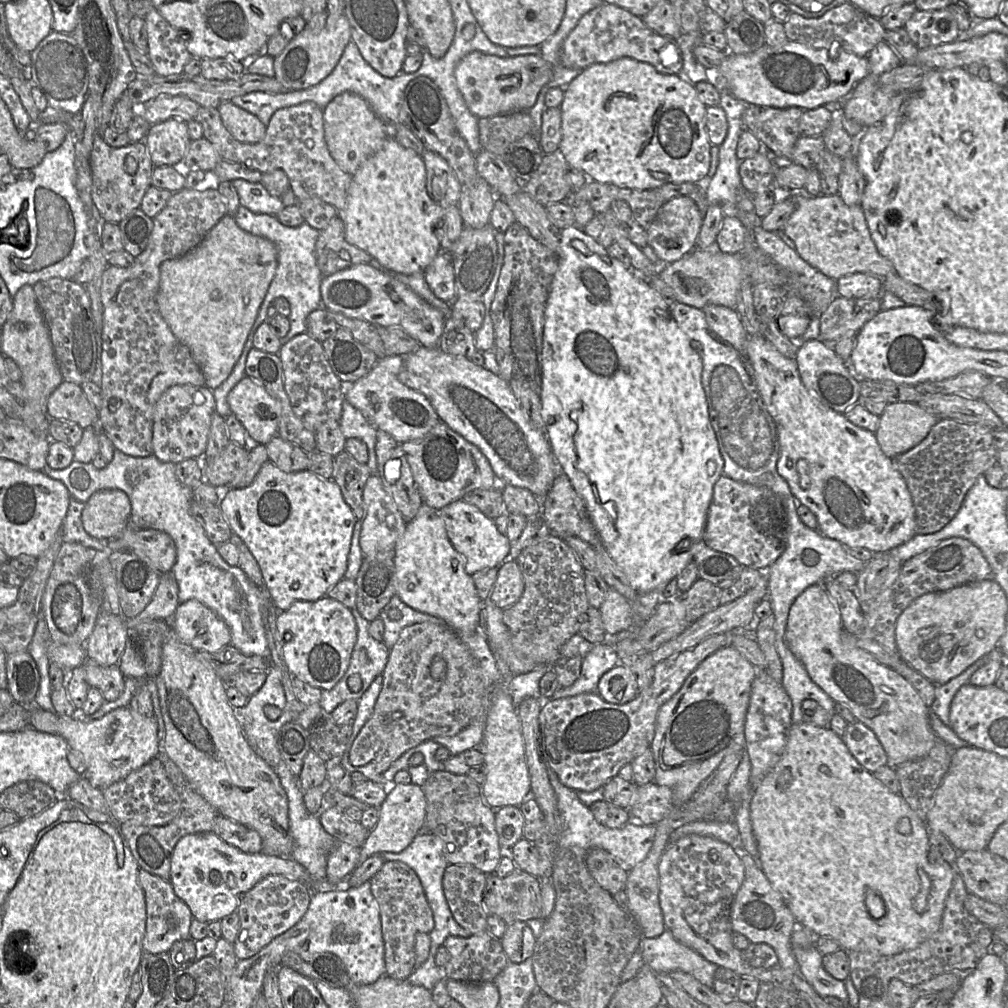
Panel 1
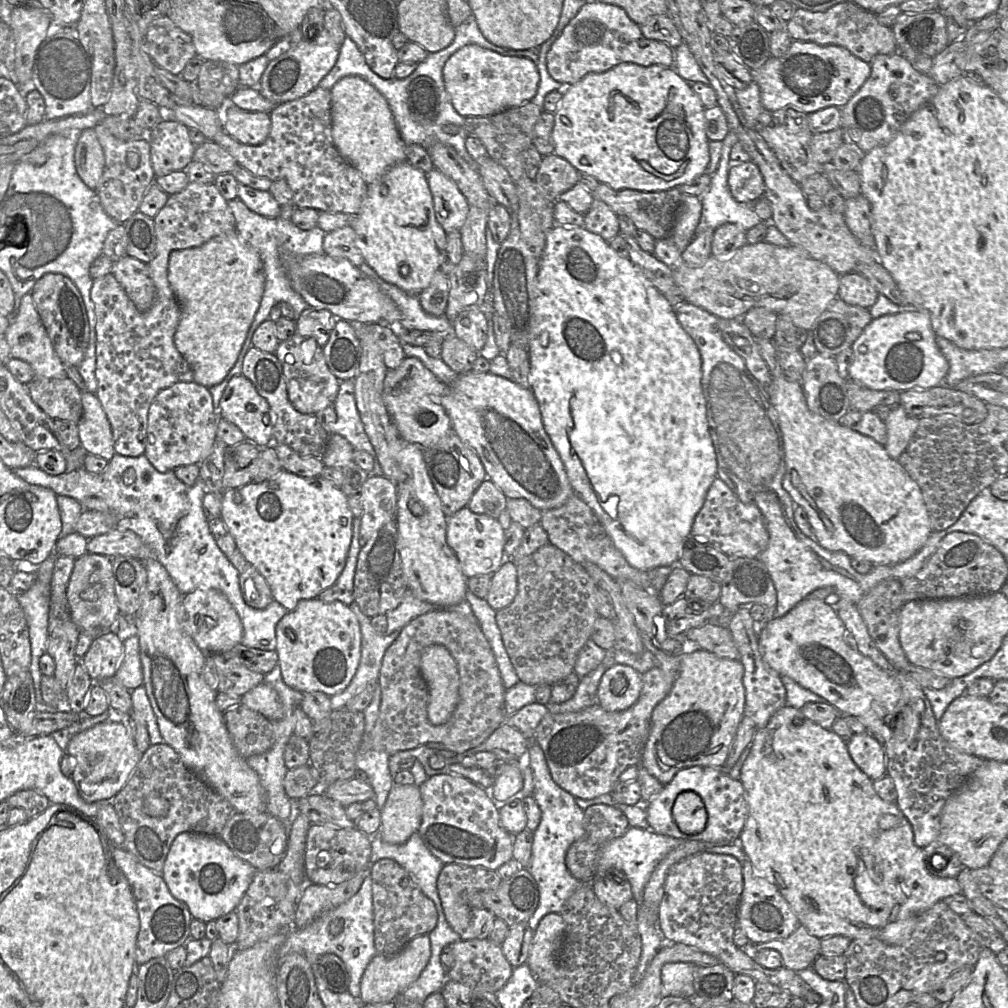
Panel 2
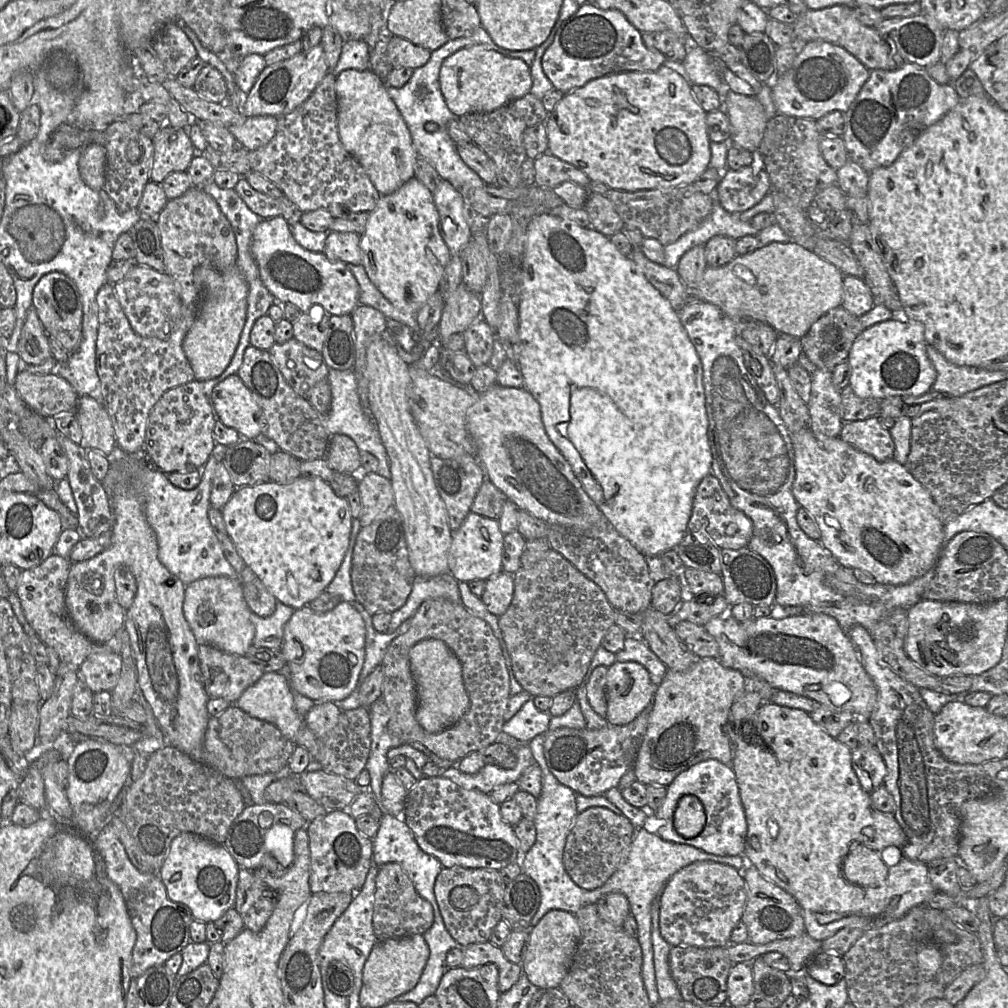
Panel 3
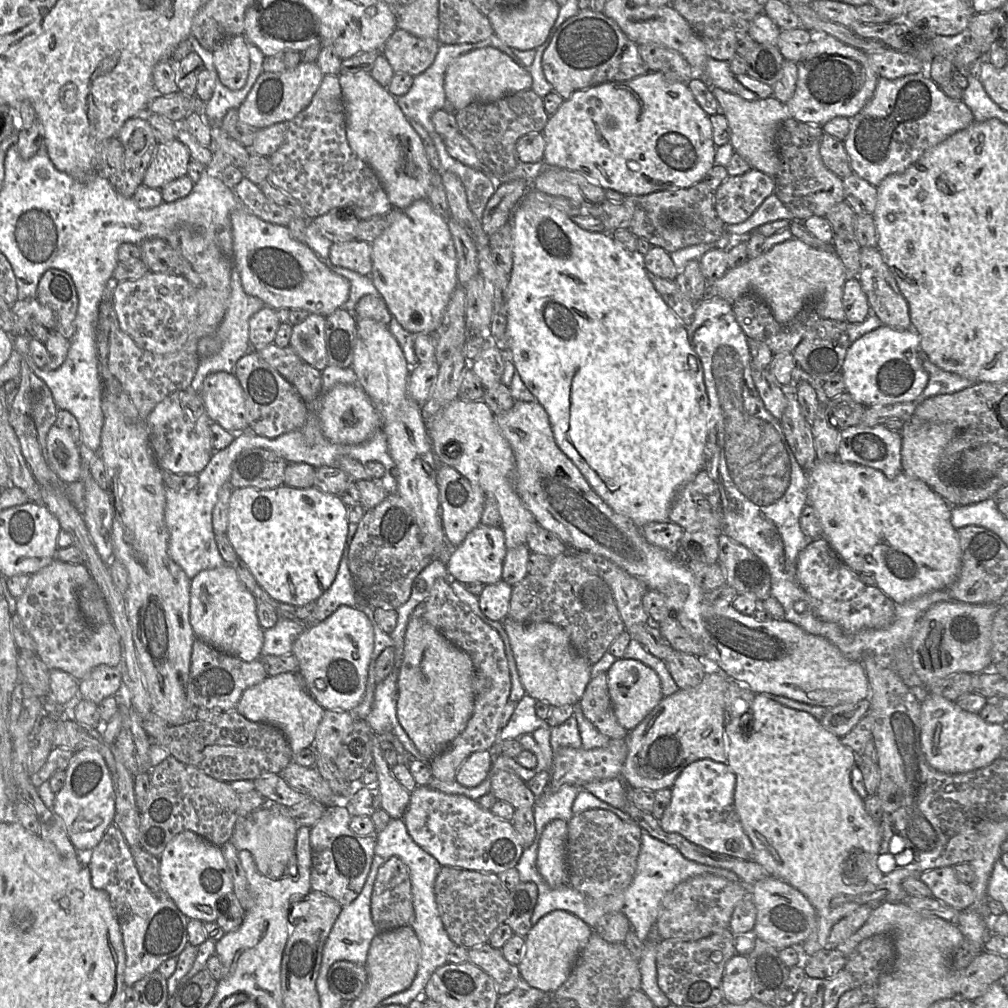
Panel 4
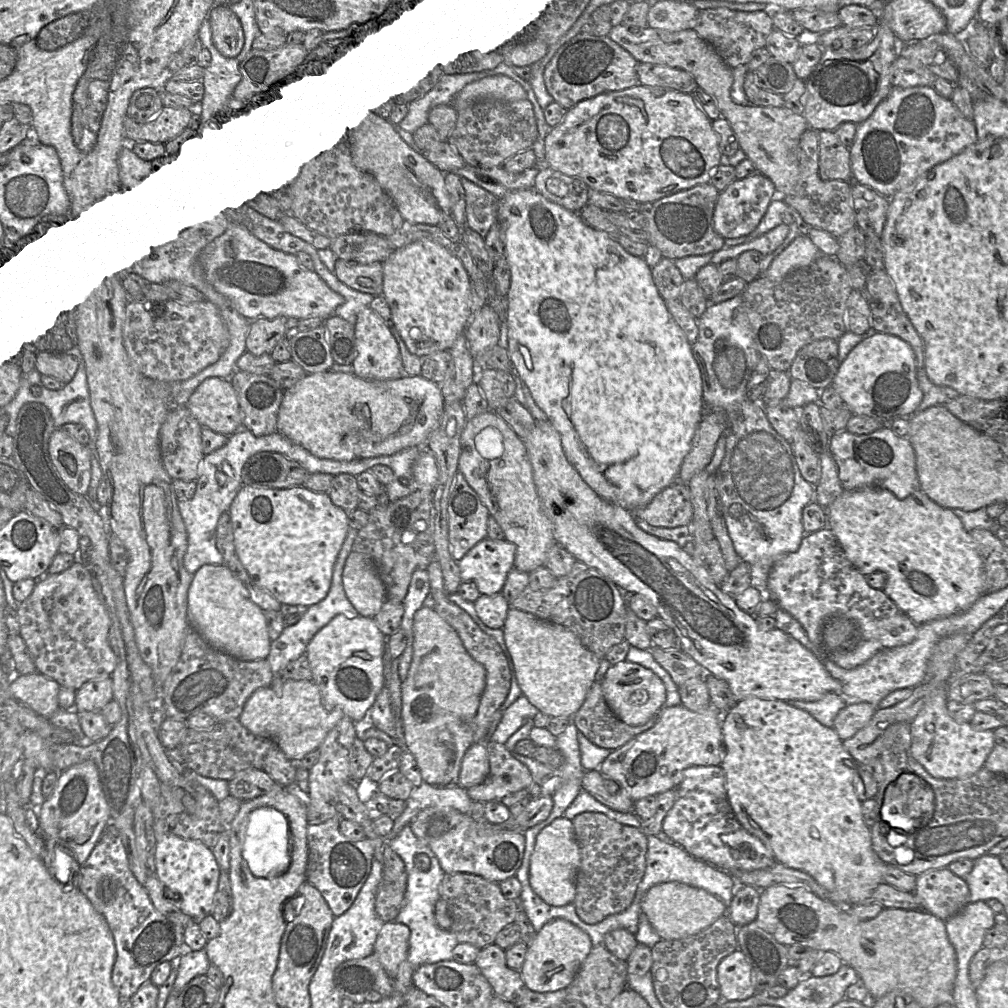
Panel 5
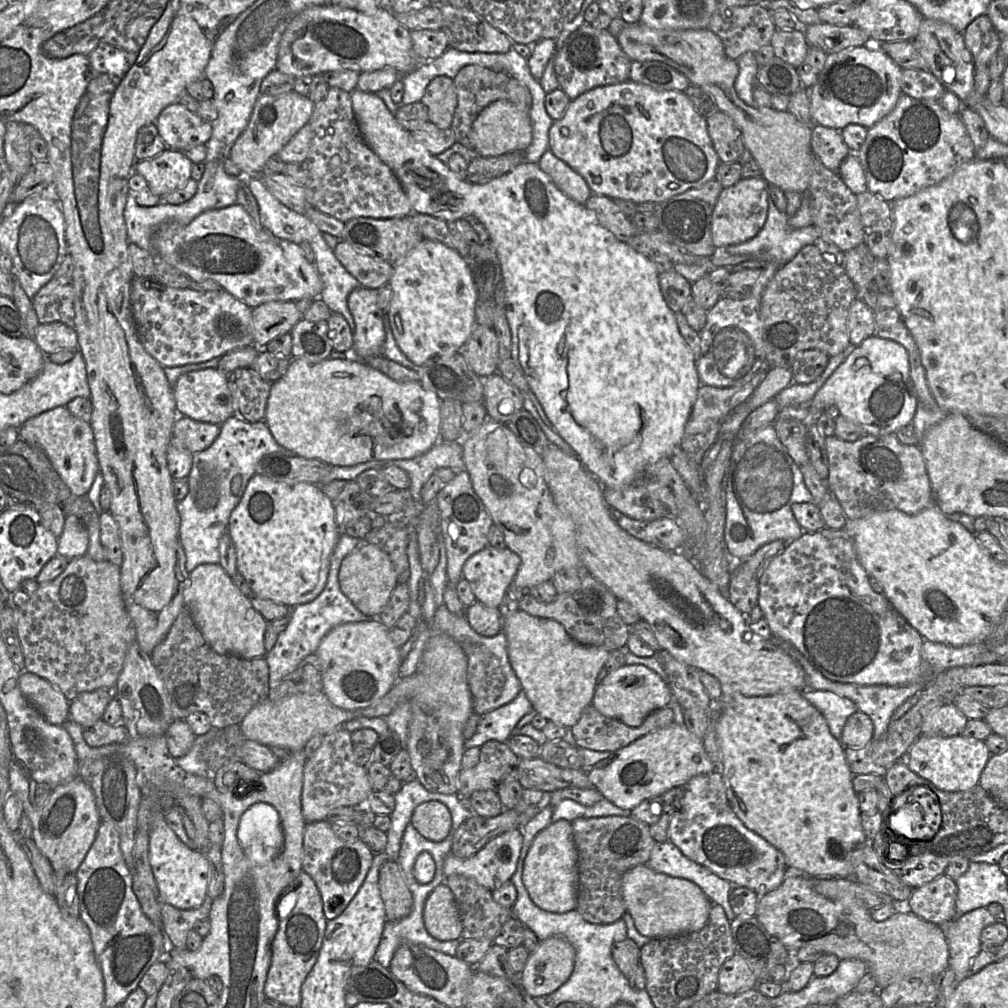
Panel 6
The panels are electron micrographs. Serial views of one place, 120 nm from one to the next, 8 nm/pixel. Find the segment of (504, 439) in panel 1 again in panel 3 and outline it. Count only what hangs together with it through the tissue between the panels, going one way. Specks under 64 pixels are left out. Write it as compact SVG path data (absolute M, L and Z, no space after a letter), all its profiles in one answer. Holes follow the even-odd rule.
M496 383L490 388L477 395L477 399L474 404L468 409L466 416L466 426L470 436L472 437L475 447L476 447L476 457L482 467L484 468L486 479L489 479L506 497L511 500L520 510L527 511L531 515L535 516L546 522L548 525L562 525L568 529L584 532L593 526L597 520L599 520L600 515L603 514L594 501L589 497L586 491L583 489L580 481L577 479L572 471L571 466L562 456L562 454L557 450L552 441L549 439L542 421L540 405L534 399L534 397L525 389L502 386Z

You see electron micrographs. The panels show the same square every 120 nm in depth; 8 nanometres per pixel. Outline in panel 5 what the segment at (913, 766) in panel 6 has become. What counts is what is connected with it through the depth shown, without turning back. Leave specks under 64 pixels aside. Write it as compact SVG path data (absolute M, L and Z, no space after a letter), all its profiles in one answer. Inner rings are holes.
M946 686L930 687L930 698L910 723L911 754L932 777L959 779L971 776L984 767L996 744L993 730L976 730L970 722L956 722L947 710L947 700Z

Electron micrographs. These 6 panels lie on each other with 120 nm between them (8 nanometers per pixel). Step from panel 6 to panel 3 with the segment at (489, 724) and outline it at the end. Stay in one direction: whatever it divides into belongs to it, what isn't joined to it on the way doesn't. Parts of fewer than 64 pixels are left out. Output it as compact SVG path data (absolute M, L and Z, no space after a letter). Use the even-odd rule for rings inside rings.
M530 699L509 721L504 723L502 731L521 743L530 743L537 735L545 735L549 730L551 718L549 712L538 710L534 700Z

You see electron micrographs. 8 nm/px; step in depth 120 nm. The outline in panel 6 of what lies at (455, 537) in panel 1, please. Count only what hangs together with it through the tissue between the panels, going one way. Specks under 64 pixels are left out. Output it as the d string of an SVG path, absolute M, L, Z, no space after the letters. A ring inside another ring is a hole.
M487 545L466 560L462 578L470 583L477 601L499 608L520 565L520 557L508 547L496 549Z

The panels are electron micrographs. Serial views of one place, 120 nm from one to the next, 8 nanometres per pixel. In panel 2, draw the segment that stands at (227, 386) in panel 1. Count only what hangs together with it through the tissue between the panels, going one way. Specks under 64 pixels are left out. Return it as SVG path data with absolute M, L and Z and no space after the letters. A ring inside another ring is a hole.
M238 197L229 200L228 206L235 218L235 230L237 234L246 244L256 249L260 255L265 272L265 289L260 306L255 314L235 365L221 383L208 388L213 398L213 407L216 413L220 413L220 400L229 381L234 376L241 375L244 357L249 349L253 347L252 336L258 326L269 319L272 307L278 305L280 302L287 302L290 304L294 310L294 318L292 319L294 322L300 317L301 313L309 307L302 296L292 288L287 274L287 264L294 257L324 253L323 239L326 234L317 226L310 230L302 230L294 225L290 219L283 219L280 216L271 218L257 214L251 211Z

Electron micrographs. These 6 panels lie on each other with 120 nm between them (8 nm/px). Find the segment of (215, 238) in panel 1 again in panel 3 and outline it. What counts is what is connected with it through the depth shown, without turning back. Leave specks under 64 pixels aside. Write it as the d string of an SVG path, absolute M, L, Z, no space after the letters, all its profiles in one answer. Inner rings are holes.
M211 266L195 269L195 283L201 291L198 315L183 340L183 350L199 382L215 379L230 364L247 317L247 281L234 266L219 272Z

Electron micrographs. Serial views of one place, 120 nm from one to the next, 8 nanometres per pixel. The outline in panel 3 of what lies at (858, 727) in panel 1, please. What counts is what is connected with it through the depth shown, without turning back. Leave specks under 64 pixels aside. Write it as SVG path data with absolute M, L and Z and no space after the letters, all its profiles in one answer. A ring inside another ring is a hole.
M858 745L852 752L852 767L861 787L869 794L883 785L887 768L876 746Z

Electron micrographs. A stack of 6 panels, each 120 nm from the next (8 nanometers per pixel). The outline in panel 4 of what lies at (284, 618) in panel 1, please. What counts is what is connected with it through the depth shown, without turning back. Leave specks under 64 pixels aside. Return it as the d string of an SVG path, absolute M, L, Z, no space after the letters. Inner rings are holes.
M343 605L324 621L309 625L293 643L292 654L298 659L298 674L312 697L325 710L350 712L360 704L365 693L373 649L374 628L368 616L358 607Z

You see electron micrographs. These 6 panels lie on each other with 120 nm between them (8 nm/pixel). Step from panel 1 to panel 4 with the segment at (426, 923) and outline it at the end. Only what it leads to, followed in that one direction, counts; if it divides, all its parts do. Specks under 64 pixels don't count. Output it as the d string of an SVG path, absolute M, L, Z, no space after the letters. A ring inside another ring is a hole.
M392 856L379 868L371 899L372 921L378 931L410 926L415 918L409 869Z

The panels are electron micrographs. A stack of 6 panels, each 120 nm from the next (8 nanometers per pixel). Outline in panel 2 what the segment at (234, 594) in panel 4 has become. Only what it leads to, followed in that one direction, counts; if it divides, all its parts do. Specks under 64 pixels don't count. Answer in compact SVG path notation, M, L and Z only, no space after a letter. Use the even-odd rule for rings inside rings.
M197 589L184 595L183 606L188 632L197 646L206 654L227 653L242 643L242 621L227 597L215 589Z

